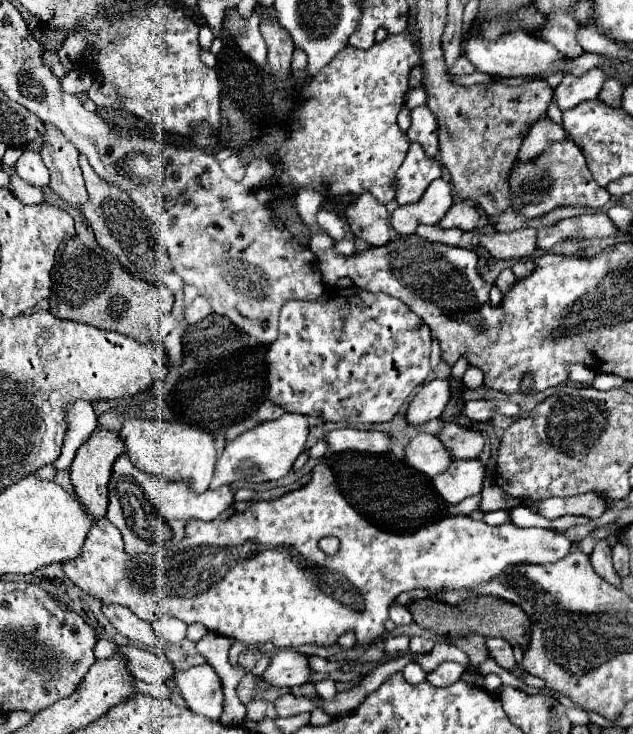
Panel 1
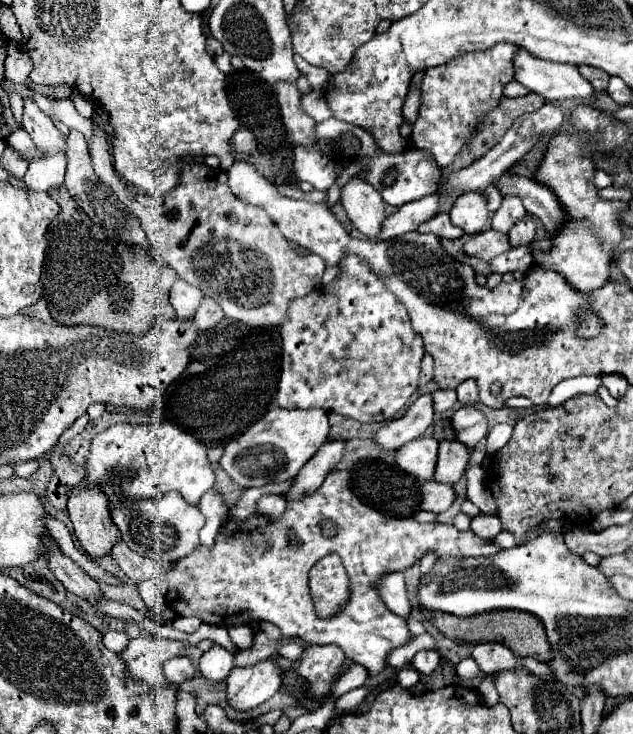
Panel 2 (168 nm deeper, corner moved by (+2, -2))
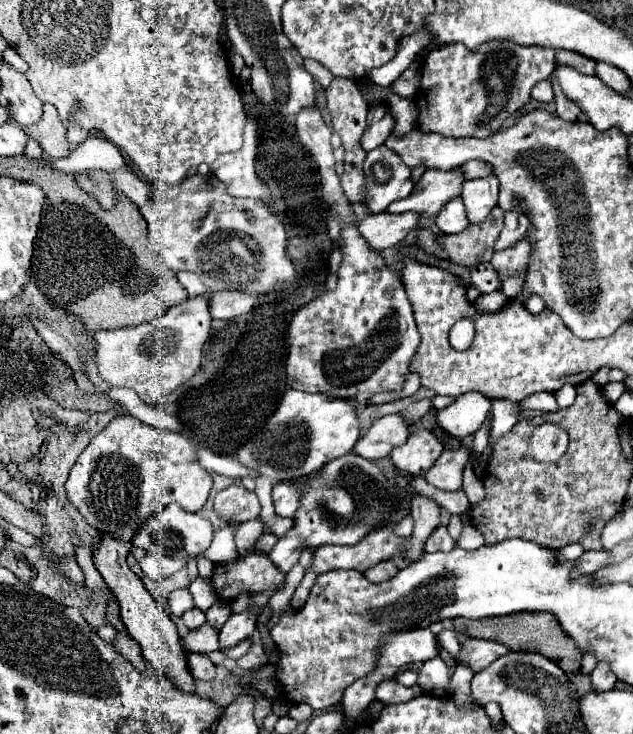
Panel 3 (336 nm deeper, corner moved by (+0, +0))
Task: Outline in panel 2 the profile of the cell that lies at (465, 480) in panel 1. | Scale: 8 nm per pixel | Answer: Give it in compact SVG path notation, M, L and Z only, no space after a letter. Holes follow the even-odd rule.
M434 480L422 484L422 510L446 512L454 504L454 500L456 500L454 486Z

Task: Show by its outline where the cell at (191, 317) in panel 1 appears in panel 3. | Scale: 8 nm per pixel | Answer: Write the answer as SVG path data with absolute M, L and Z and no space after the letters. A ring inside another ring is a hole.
M222 290L210 294L210 314L214 320L230 320L244 316L254 308L256 296L238 290Z

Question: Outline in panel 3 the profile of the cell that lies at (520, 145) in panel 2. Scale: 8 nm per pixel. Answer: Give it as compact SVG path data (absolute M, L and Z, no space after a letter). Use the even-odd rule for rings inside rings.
M460 168L440 172L440 170L426 170L420 182L414 186L412 196L404 200L396 200L388 206L390 214L402 214L402 212L416 212L416 214L428 214L436 216L442 206L452 198L458 196L462 190L464 178Z

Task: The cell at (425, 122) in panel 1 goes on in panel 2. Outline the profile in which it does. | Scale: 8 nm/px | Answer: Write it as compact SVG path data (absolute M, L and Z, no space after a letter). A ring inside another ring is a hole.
M496 44L490 50L460 54L444 66L428 68L422 82L422 104L412 130L412 144L432 152L440 168L448 166L466 146L476 120L492 110L502 98L502 86L512 80L512 56L518 46Z

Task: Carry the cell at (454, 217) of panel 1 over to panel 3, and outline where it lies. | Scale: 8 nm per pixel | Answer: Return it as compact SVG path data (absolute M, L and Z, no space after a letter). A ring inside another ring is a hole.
M488 176L488 178L478 178L478 180L468 180L460 196L466 206L468 220L472 224L484 222L490 210L498 204L498 178Z

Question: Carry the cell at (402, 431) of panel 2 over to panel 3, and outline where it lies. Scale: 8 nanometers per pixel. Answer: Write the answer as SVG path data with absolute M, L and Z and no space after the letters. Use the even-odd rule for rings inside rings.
M392 414L376 420L372 428L356 442L354 452L368 460L382 460L390 456L392 448L406 442L412 426L408 426L402 416Z

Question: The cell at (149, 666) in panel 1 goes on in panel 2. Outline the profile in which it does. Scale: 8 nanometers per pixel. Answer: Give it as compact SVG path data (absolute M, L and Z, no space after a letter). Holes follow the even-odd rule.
M176 656L176 658L170 658L164 662L164 676L170 684L180 686L182 682L190 680L194 674L196 674L194 664L184 656Z

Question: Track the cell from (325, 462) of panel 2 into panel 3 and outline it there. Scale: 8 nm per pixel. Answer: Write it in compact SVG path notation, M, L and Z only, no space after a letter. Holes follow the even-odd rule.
M276 484L274 490L272 490L272 498L274 498L274 508L276 508L276 514L280 518L292 518L296 508L298 508L298 502L300 502L300 490L296 484Z

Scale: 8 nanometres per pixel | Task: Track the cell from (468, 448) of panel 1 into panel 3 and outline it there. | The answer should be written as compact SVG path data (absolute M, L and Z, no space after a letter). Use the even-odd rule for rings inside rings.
M458 448L458 450L444 450L442 456L434 462L434 466L424 474L424 478L446 492L454 492L462 488L462 472L468 462L470 450Z

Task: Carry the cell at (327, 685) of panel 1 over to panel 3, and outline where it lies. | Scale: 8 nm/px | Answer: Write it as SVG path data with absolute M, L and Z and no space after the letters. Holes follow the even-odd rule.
M386 680L384 684L378 686L376 690L376 698L384 704L400 704L400 702L408 702L412 698L416 698L418 694L422 694L420 686L402 686L396 680Z

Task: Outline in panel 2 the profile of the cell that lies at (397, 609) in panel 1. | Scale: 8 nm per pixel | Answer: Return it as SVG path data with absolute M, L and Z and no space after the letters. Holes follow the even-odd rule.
M388 574L380 580L380 596L386 604L386 608L390 608L394 614L398 614L400 618L408 618L412 612L410 600L406 596L406 588L404 588L404 576L402 574Z

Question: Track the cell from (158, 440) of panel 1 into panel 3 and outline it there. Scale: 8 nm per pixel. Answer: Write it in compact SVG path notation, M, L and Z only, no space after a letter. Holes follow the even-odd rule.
M134 416L114 418L100 434L96 434L86 450L78 456L70 478L66 482L68 500L80 512L80 516L96 530L114 536L122 542L130 542L140 526L154 514L158 514L170 502L178 502L188 512L198 512L204 508L212 490L212 476L198 464L196 446L178 432L148 426Z

